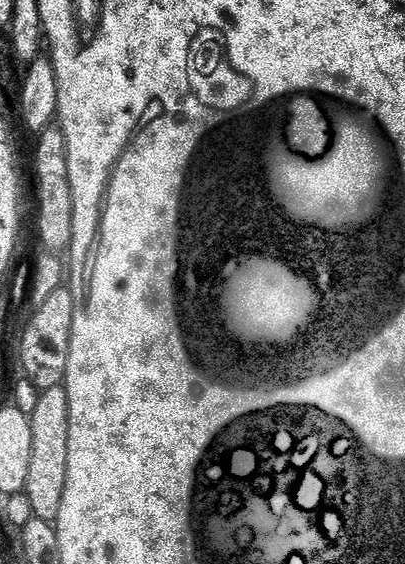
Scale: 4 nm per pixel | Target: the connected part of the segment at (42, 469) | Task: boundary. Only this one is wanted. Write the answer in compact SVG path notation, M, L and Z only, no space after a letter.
M64 386L47 389L39 394L39 405L29 416L31 425L31 469L27 469L27 485L24 495L31 501L33 518L53 523L59 517L59 505L63 505L63 489L67 489L67 433L69 432L69 406Z

